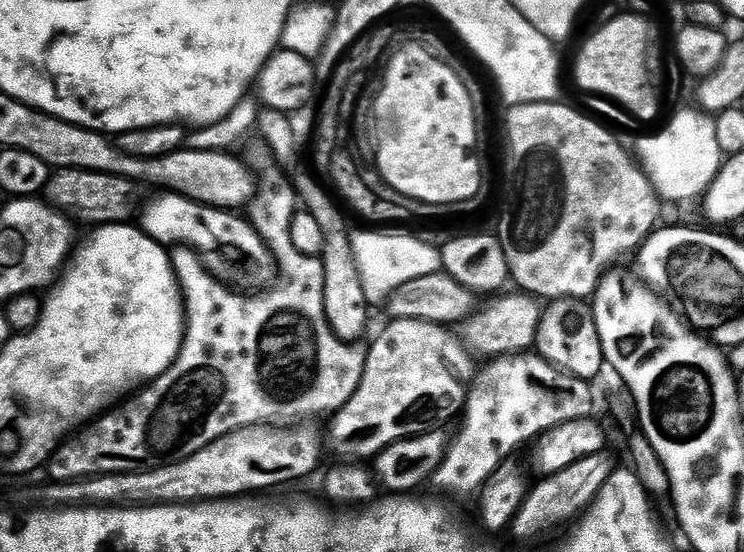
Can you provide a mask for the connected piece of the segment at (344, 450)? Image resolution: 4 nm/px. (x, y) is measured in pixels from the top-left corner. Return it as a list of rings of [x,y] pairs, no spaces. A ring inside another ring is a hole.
[[[392,320],[380,332],[380,337],[372,344],[372,349],[367,349],[364,358],[364,373],[360,379],[358,390],[345,402],[343,408],[335,413],[332,424],[332,440],[336,443],[336,448],[341,452],[341,457],[344,458],[366,458],[362,456],[369,456],[375,458],[389,448],[394,442],[405,440],[411,436],[419,436],[422,432],[429,431],[430,426],[439,425],[440,420],[448,420],[451,416],[459,417],[464,410],[464,401],[468,398],[468,390],[474,379],[474,367],[472,368],[473,353],[466,347],[465,341],[459,335],[456,336],[455,331],[449,330],[445,325],[435,324],[434,322],[426,322],[425,320]]]

